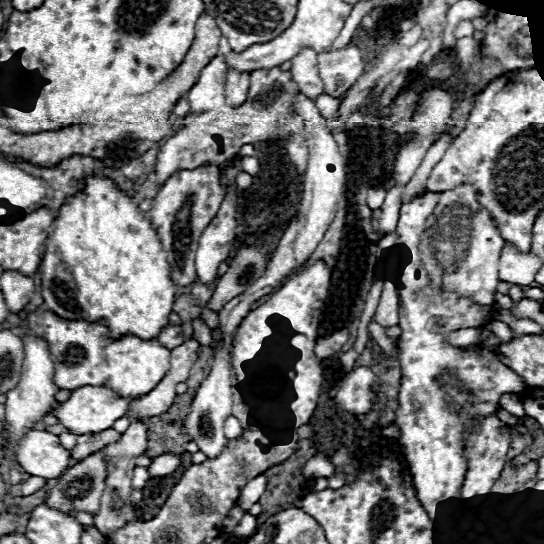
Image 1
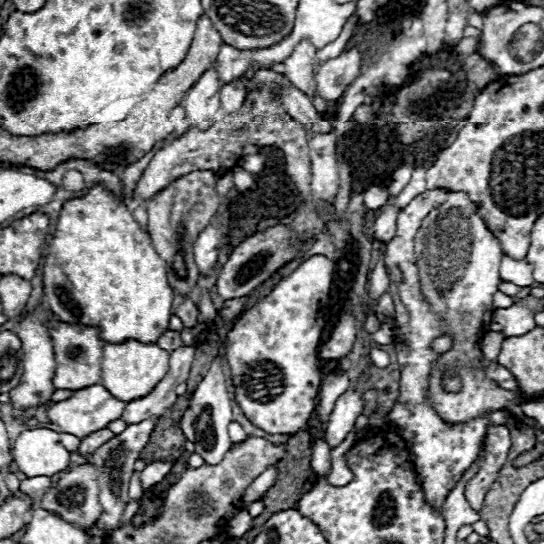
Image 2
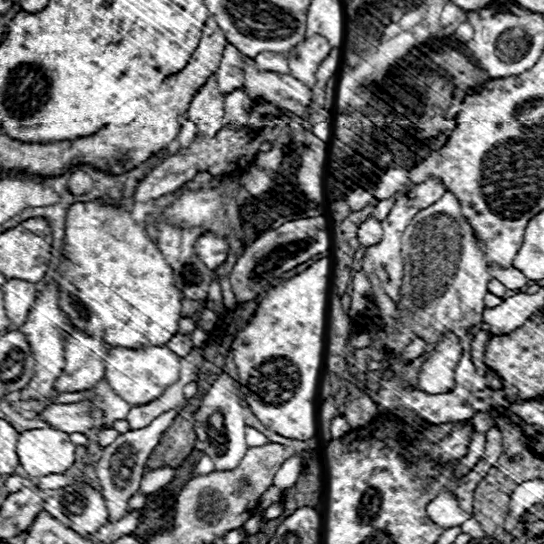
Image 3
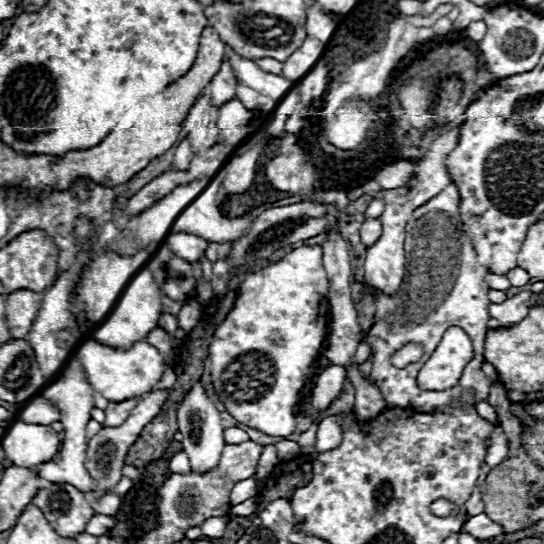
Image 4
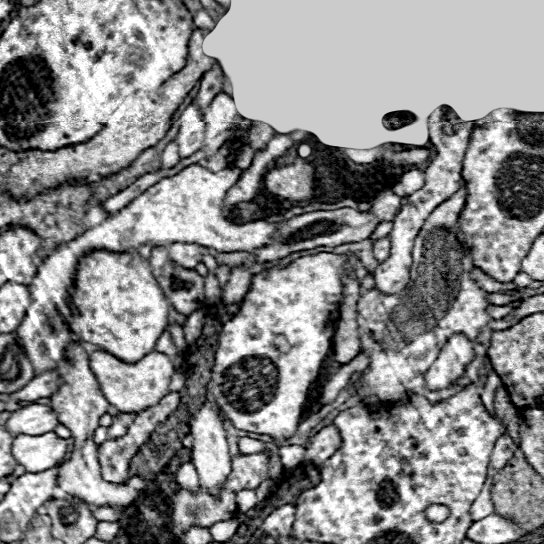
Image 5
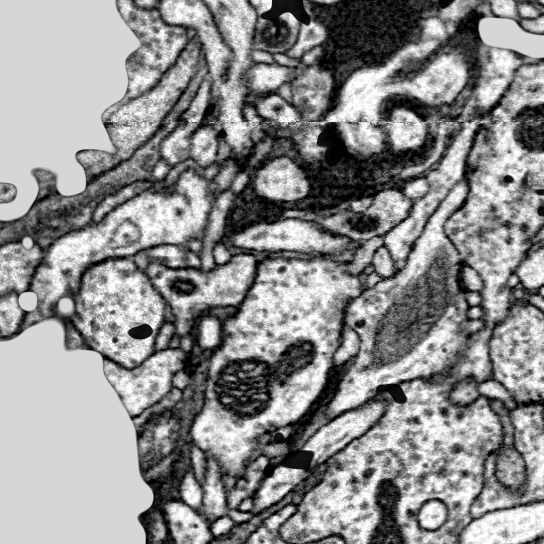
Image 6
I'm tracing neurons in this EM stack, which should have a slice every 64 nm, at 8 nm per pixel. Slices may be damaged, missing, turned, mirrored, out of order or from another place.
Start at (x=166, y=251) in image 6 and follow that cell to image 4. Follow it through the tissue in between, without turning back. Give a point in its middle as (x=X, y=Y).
(x=188, y=247)

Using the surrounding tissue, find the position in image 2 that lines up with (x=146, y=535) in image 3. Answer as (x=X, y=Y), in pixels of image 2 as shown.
(x=137, y=535)

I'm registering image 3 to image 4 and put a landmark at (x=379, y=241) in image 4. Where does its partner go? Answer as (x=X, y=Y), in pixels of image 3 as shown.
(x=377, y=248)

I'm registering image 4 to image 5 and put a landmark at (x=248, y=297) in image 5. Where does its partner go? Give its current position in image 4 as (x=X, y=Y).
(x=241, y=292)

